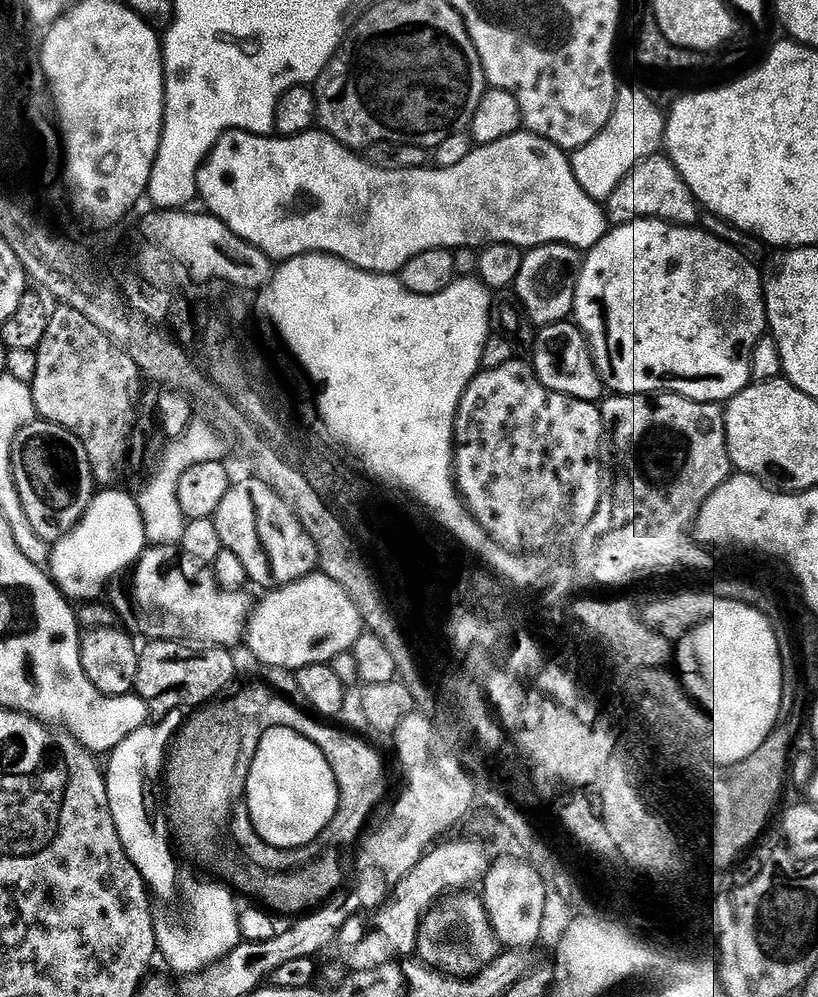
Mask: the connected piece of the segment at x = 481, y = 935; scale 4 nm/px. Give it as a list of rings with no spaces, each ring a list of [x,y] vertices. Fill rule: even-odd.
[[[456,890],[441,895],[416,925],[415,959],[445,976],[474,976],[490,959],[490,929],[482,905],[471,891]]]

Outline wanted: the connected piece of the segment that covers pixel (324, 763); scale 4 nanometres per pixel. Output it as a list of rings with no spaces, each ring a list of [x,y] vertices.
[[[285,722],[262,730],[244,775],[242,801],[253,828],[275,847],[294,847],[313,839],[331,818],[337,802],[336,778],[329,757],[313,737],[303,736],[292,726]]]

